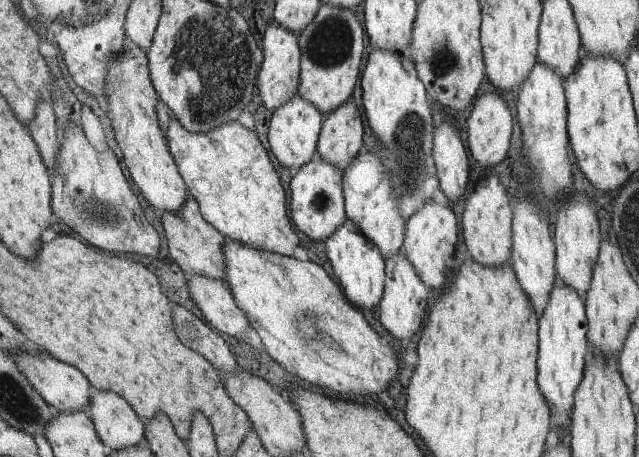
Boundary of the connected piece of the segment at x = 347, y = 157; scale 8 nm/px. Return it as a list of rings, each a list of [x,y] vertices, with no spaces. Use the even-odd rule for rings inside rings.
[[[349,100],[325,116],[318,154],[343,171],[359,154],[363,133],[359,109]]]

